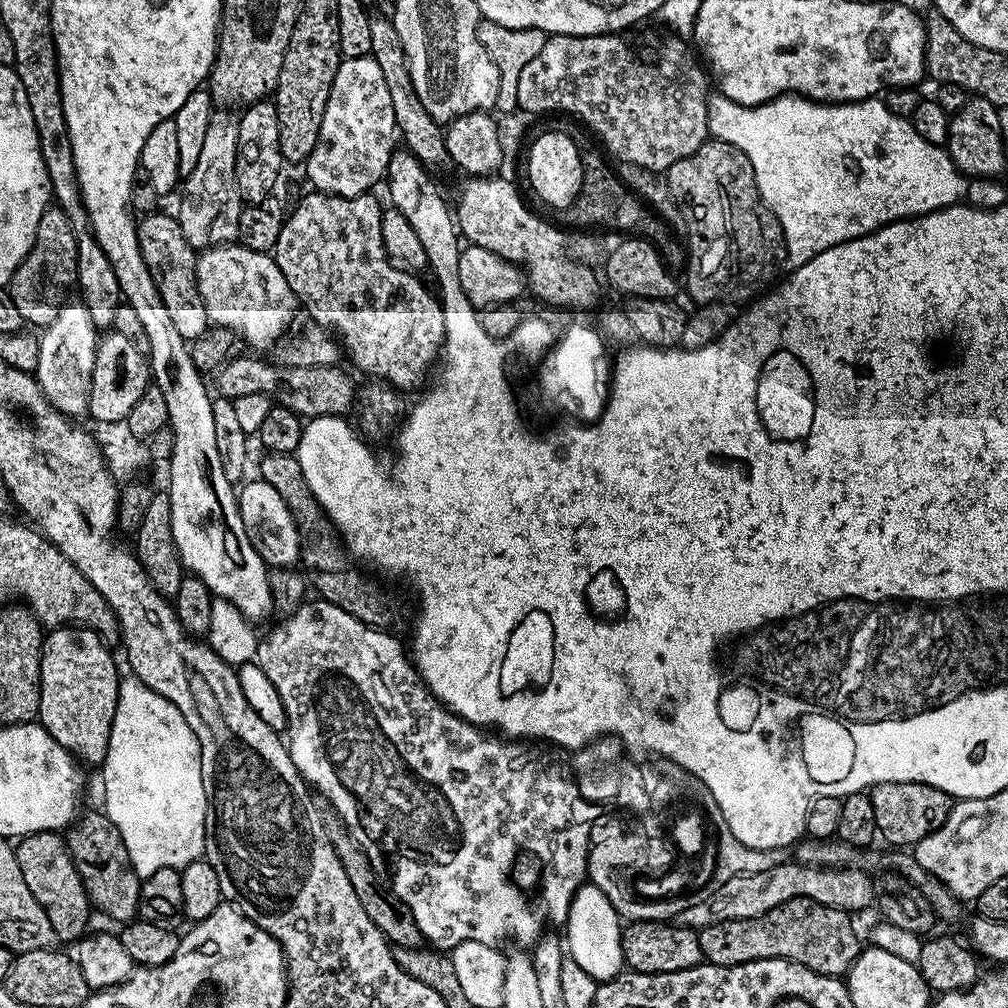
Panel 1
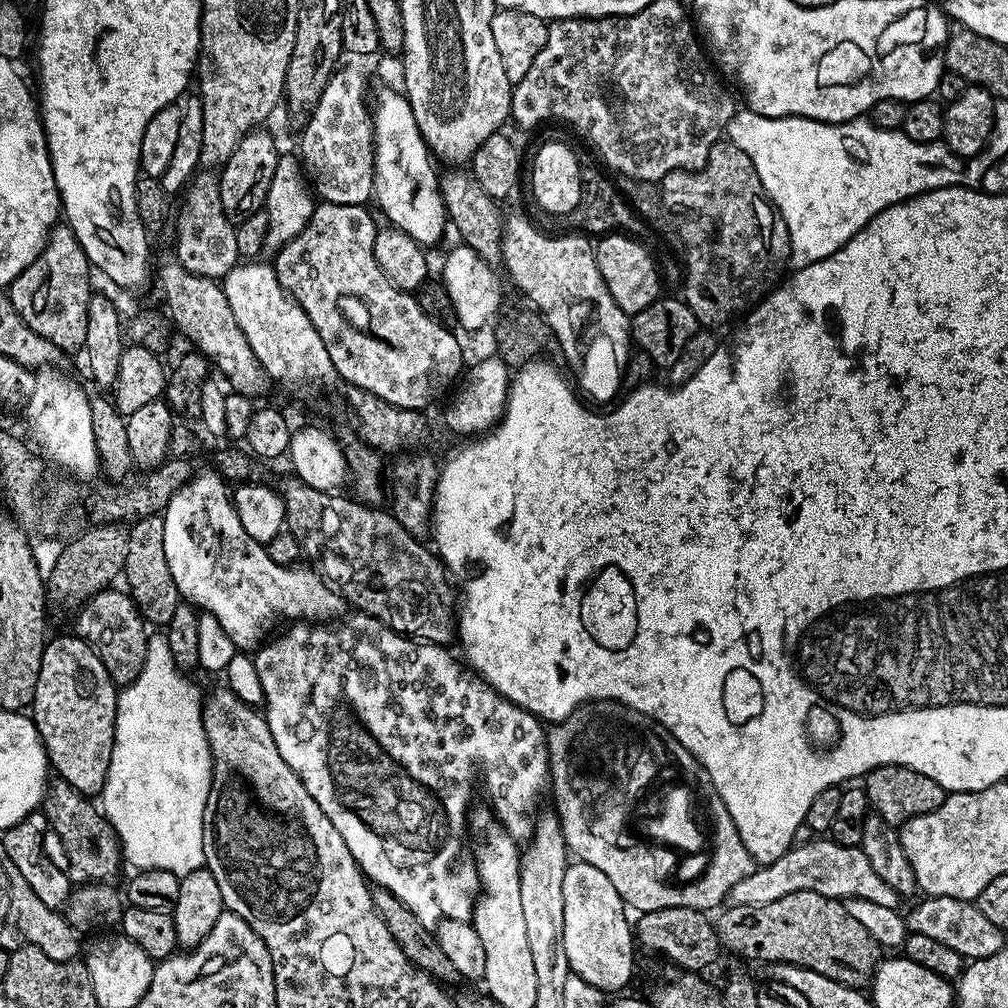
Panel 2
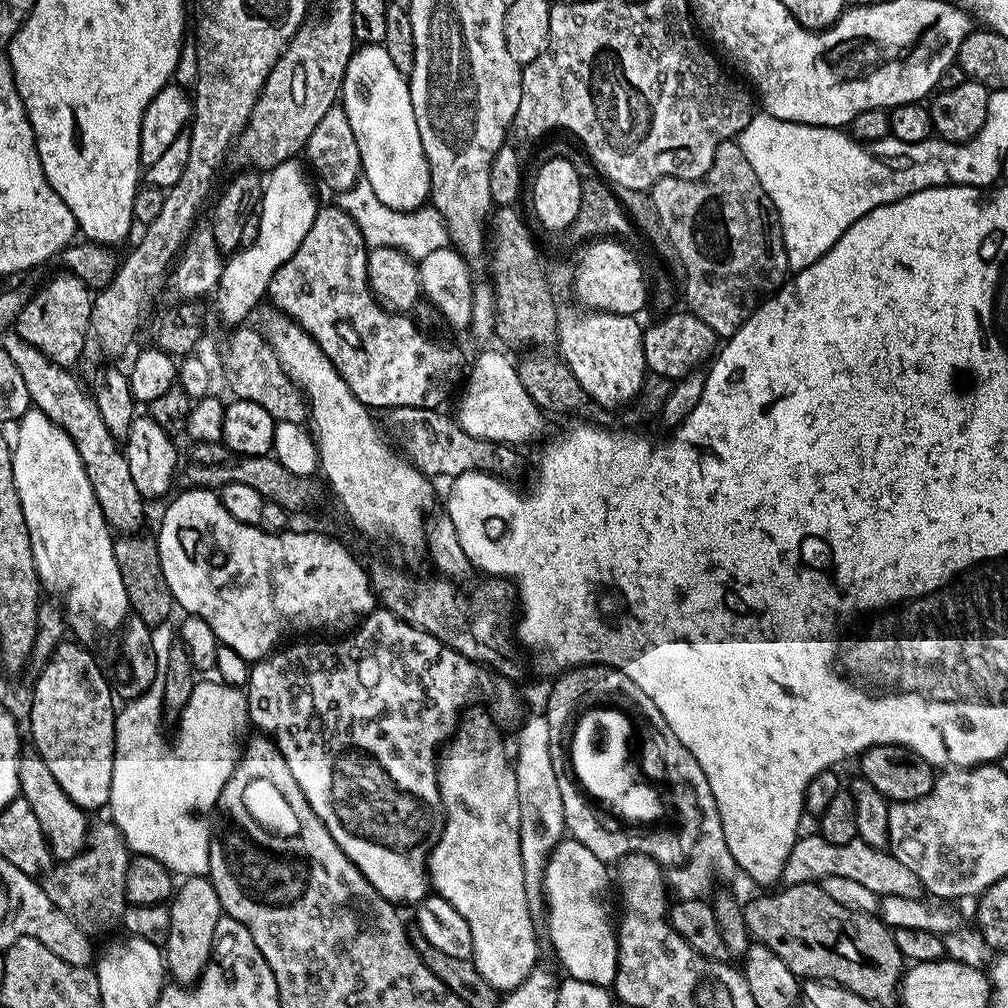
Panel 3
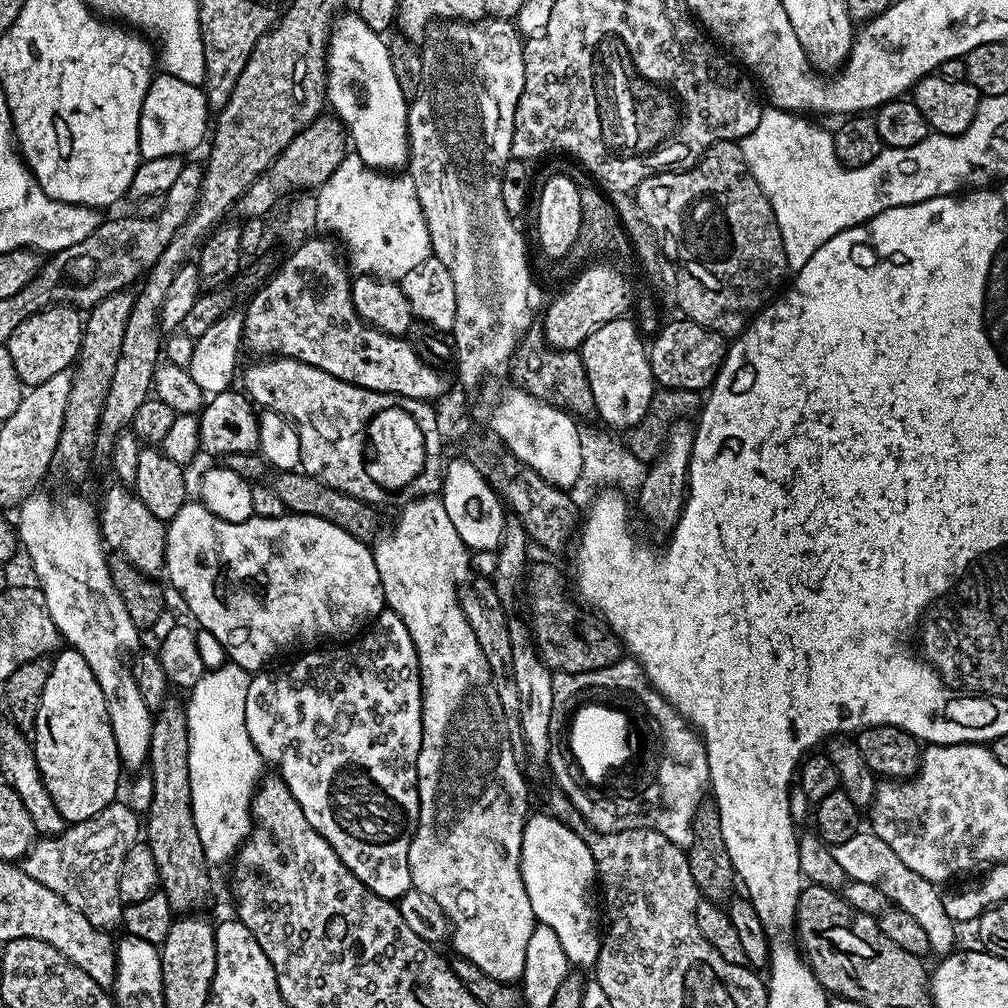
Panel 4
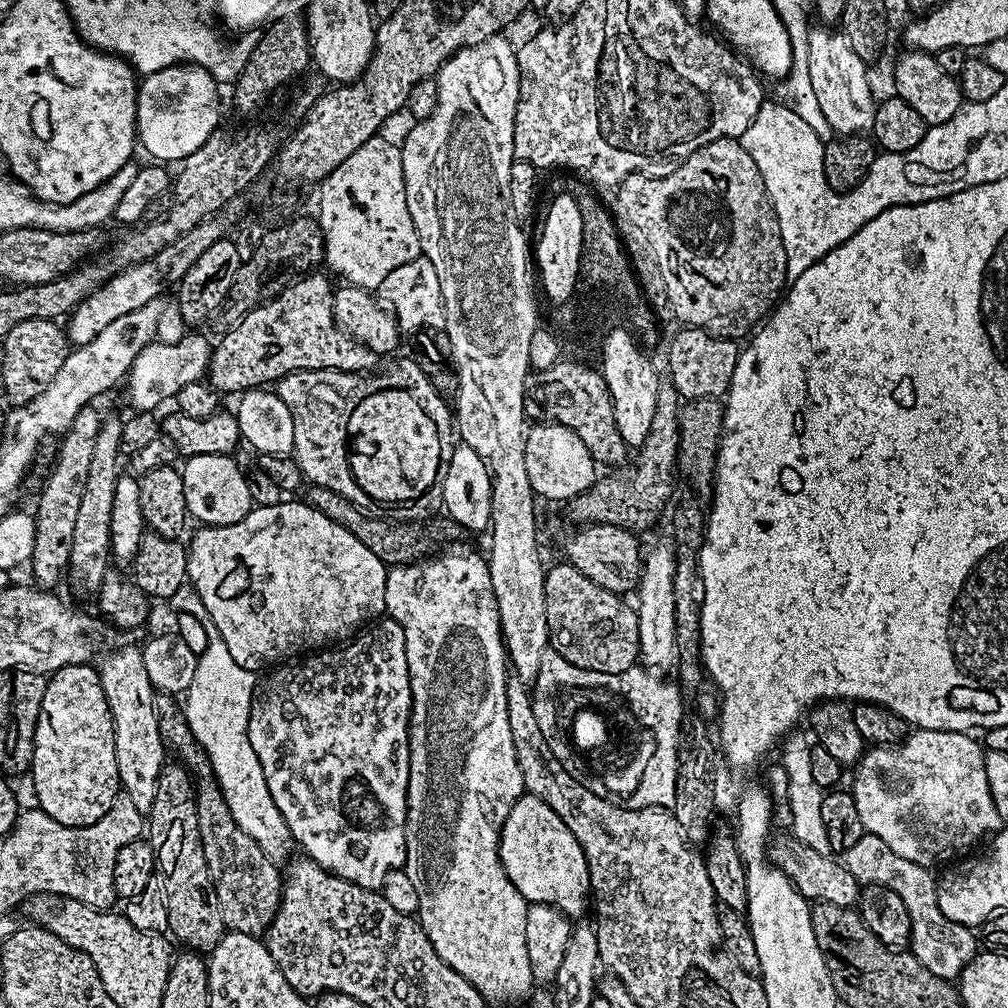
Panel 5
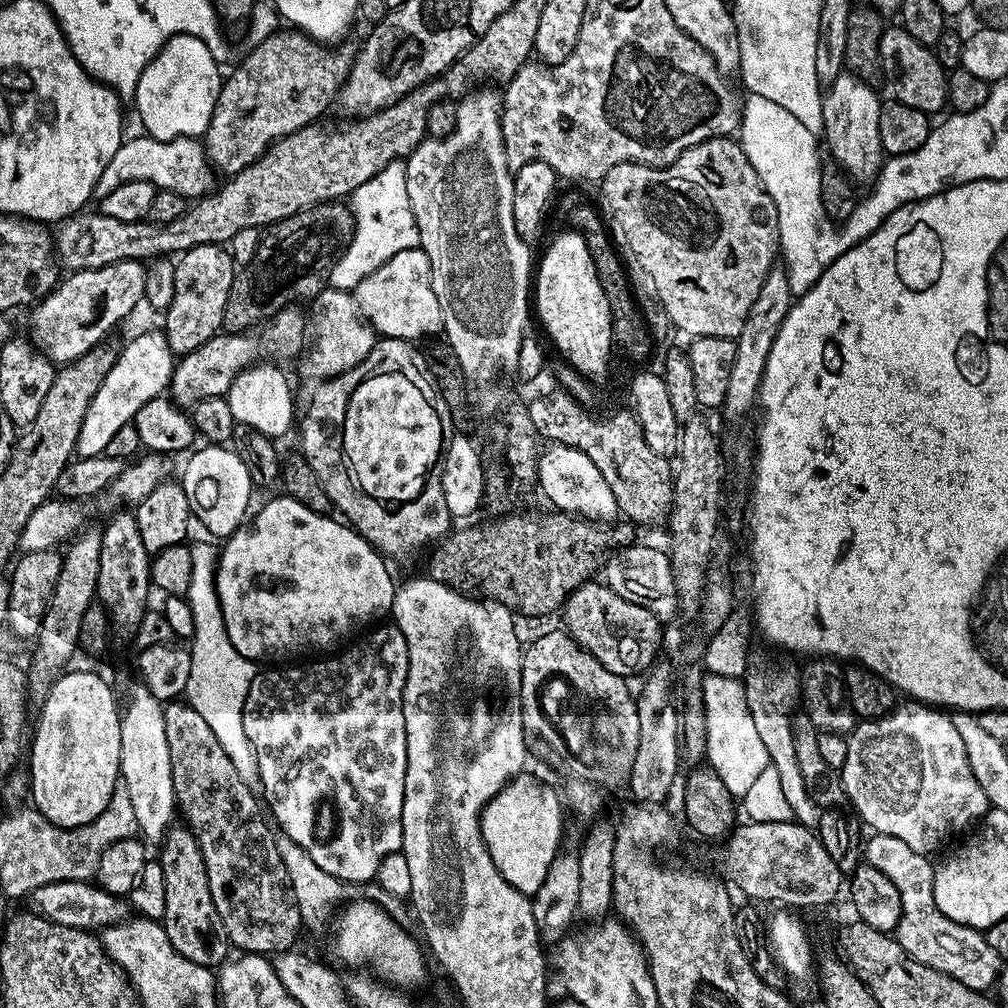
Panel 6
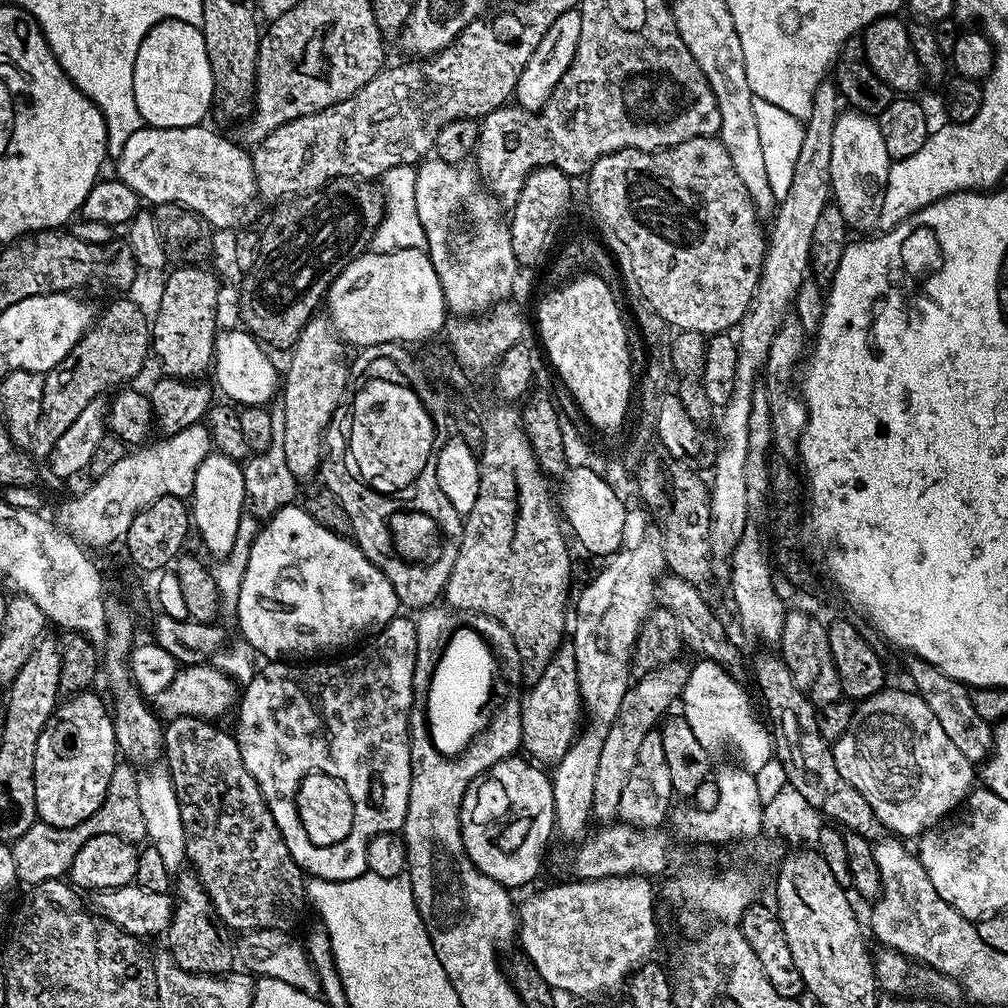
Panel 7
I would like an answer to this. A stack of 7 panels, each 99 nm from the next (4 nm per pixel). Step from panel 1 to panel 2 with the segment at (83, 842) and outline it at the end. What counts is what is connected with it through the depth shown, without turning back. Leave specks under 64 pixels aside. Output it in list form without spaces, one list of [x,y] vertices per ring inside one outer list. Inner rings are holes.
[[[59,778],[53,779],[44,793],[42,811],[48,820],[51,835],[56,835],[64,847],[64,856],[68,859],[68,878],[76,886],[115,881],[115,876],[120,872],[120,864],[122,865],[120,839],[103,811],[97,805],[95,808],[92,803],[84,793],[74,790],[74,786]]]

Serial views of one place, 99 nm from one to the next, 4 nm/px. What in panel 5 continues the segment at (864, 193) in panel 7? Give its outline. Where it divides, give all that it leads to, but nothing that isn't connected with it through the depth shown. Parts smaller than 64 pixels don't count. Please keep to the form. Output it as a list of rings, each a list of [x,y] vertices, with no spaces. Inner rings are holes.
[[[828,26],[819,27],[813,27],[808,33],[808,73],[825,125],[829,129],[832,127],[836,131],[833,133],[840,138],[871,133],[878,100],[872,97],[872,84],[868,81],[869,65],[854,54],[843,31]]]

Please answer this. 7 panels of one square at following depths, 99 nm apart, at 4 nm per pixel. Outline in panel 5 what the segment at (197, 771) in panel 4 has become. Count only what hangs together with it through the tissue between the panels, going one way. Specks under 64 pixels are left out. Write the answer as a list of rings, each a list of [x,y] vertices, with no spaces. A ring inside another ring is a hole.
[[[209,627],[208,645],[203,653],[197,655],[194,682],[190,682],[182,707],[190,730],[208,755],[226,806],[238,828],[244,830],[267,854],[284,856],[288,852],[288,844],[293,843],[292,832],[266,786],[266,774],[262,774],[258,754],[254,754],[254,746],[250,746],[248,737],[250,702],[257,683],[257,673],[238,666],[230,650],[226,650],[226,642],[222,642],[218,630]]]

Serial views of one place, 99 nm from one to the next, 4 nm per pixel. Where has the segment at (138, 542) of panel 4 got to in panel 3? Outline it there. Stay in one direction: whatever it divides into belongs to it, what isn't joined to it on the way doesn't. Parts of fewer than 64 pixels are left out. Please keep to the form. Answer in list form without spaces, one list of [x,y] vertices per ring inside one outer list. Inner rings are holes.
[[[8,334],[3,340],[2,350],[10,354],[14,366],[18,366],[22,379],[26,381],[26,390],[30,390],[33,405],[48,415],[58,427],[63,428],[74,442],[82,458],[86,478],[90,478],[94,498],[98,498],[98,506],[102,506],[102,514],[109,528],[120,534],[139,533],[143,529],[140,527],[144,524],[146,501],[138,494],[138,486],[134,486],[134,477],[130,474],[123,447],[112,437],[106,422],[102,420],[93,393],[89,389],[87,392],[80,385],[79,378],[68,373],[71,371],[67,367],[55,364],[20,336]]]

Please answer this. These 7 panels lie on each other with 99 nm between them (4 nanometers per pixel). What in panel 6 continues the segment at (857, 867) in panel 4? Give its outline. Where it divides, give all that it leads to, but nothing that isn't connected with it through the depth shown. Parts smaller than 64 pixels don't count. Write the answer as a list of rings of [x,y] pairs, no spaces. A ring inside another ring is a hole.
[[[872,834],[869,837],[862,848],[863,859],[867,863],[873,864],[878,870],[882,870],[882,874],[886,874],[886,878],[890,878],[890,882],[894,882],[894,886],[898,890],[898,898],[902,900],[900,921],[894,933],[896,941],[902,946],[902,950],[906,950],[906,954],[913,956],[918,962],[929,964],[934,970],[962,982],[962,986],[973,988],[975,992],[988,990],[991,984],[993,987],[997,983],[1002,967],[1000,955],[994,950],[990,950],[981,929],[968,928],[965,924],[954,922],[950,918],[946,918],[946,914],[942,914],[942,910],[938,910],[932,893],[934,890],[933,861],[928,861],[929,857],[925,853],[910,850],[910,846],[906,846],[906,842],[901,842],[899,838],[890,838],[879,834]]]

